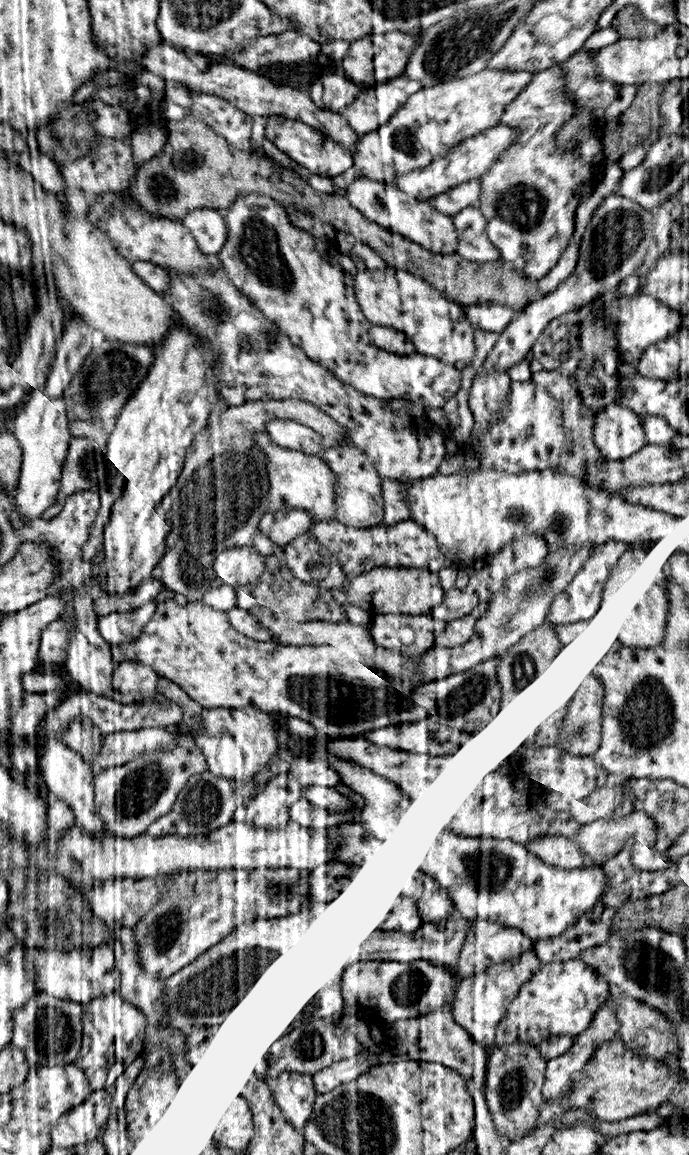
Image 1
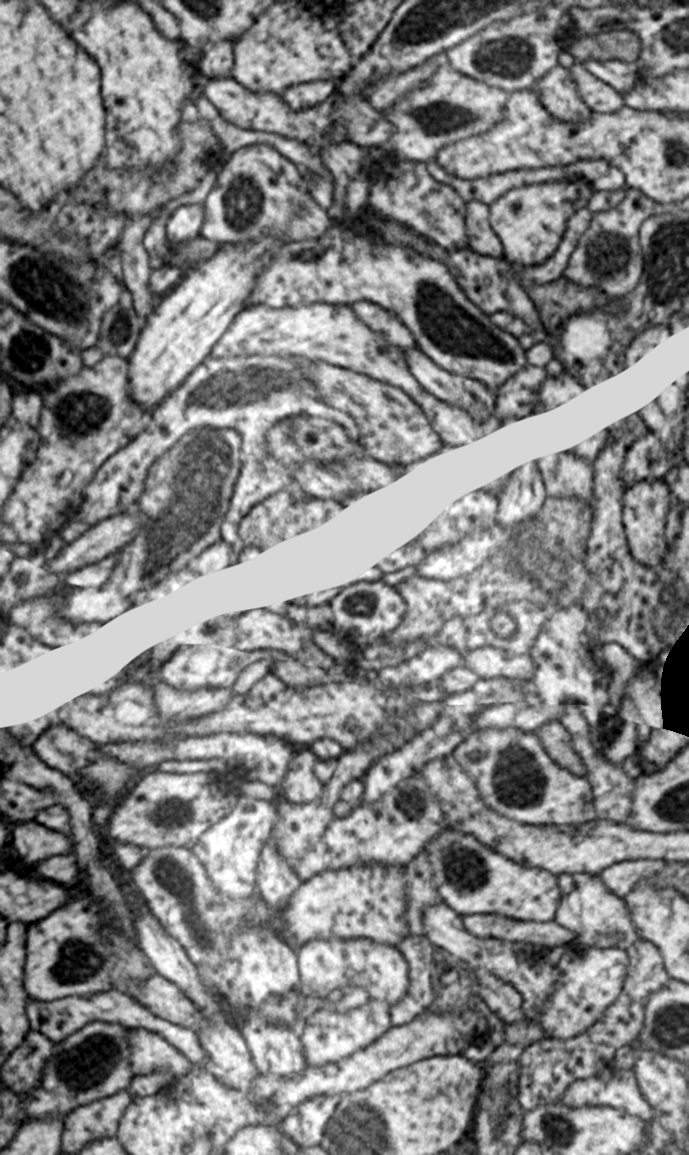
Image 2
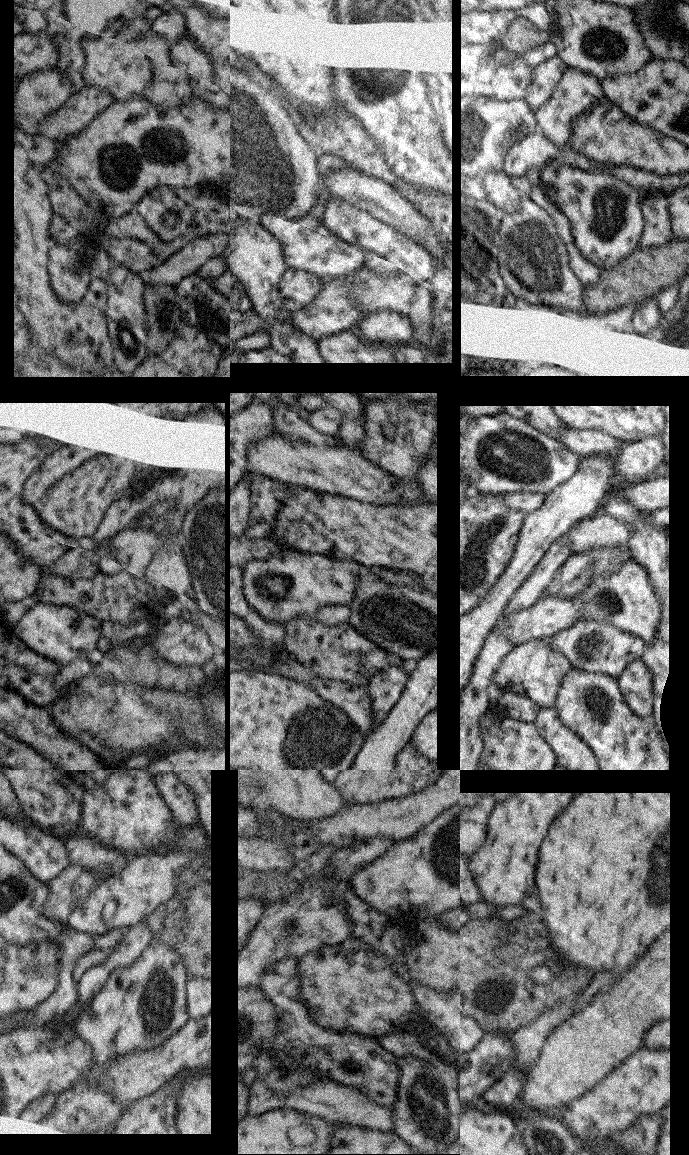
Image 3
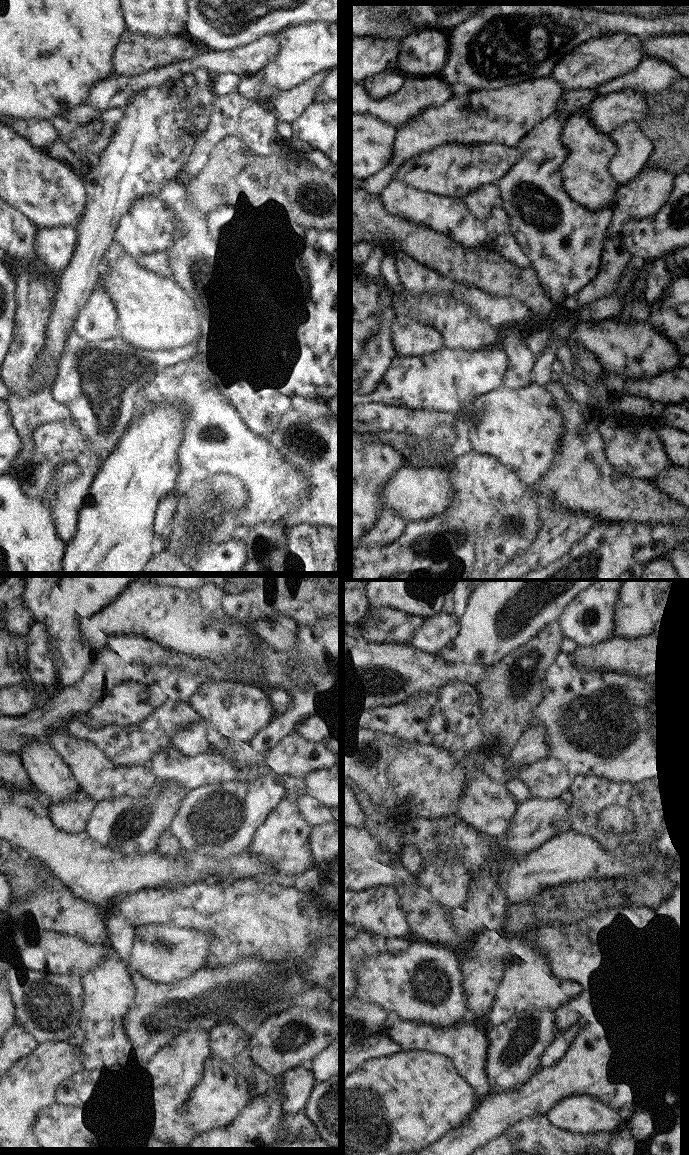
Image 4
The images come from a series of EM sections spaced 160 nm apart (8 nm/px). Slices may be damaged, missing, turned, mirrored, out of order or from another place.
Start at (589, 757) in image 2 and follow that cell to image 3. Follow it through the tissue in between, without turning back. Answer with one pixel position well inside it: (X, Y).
(190, 259)

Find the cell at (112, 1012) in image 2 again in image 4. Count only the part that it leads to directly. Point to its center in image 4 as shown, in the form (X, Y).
(48, 1007)

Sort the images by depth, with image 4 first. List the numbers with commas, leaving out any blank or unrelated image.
4, 1, 3, 2

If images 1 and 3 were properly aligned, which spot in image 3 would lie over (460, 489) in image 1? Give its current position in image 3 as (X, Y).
(213, 113)

